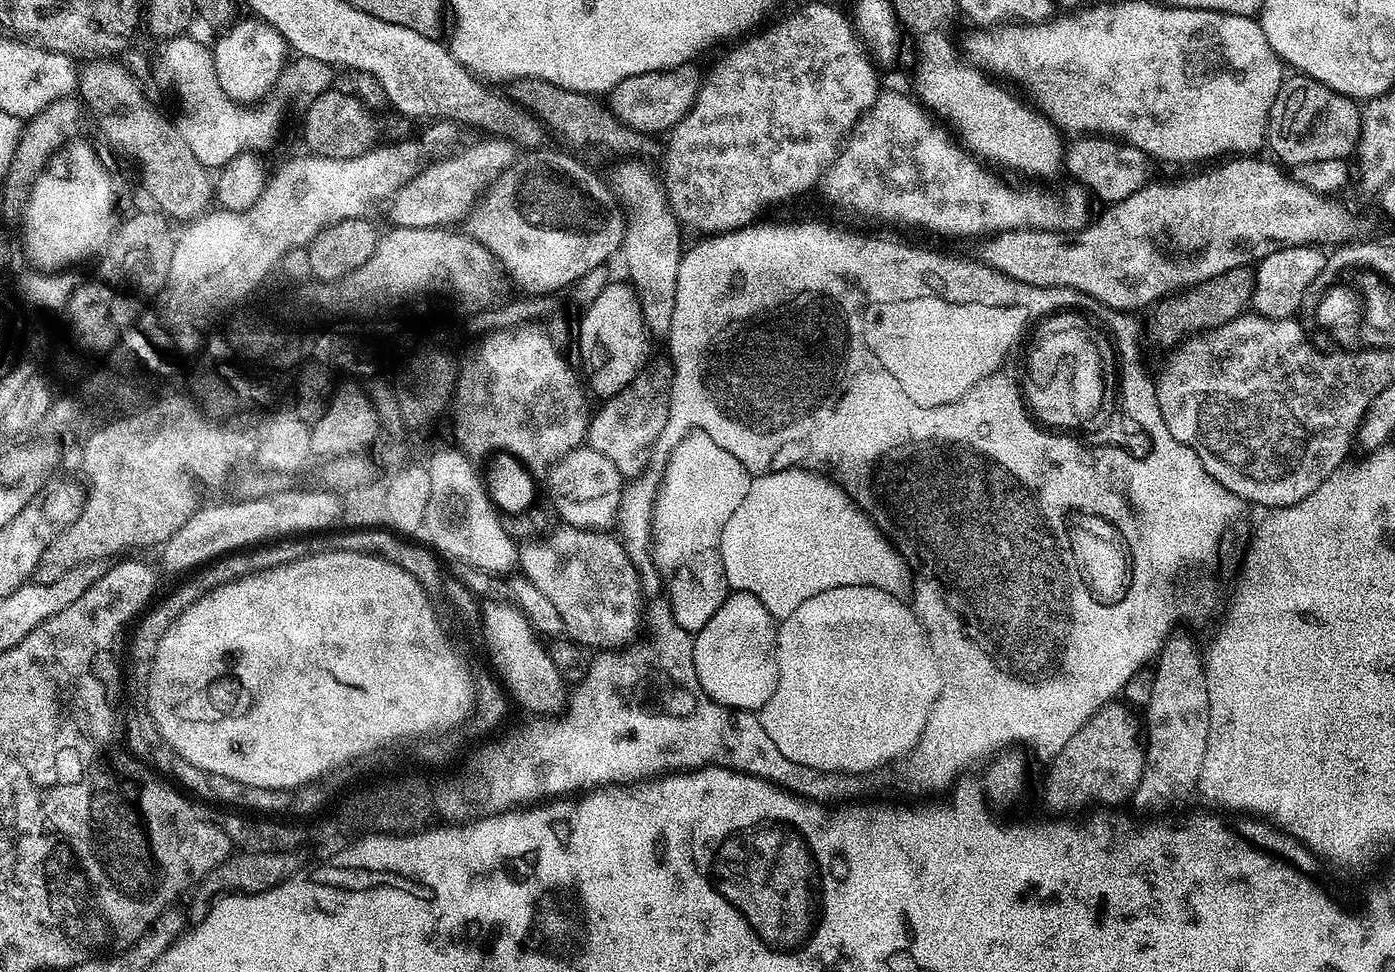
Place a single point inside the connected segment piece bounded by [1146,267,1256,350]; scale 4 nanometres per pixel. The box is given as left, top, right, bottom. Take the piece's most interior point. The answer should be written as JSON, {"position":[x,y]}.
{"position":[1204,306]}

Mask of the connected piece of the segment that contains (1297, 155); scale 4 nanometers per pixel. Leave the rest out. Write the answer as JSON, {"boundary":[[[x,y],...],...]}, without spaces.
{"boundary":[[[1289,75],[1280,85],[1278,94],[1274,98],[1274,106],[1270,110],[1267,147],[1269,149],[1272,147],[1271,155],[1284,166],[1295,166],[1306,162],[1327,162],[1330,158],[1348,160],[1355,153],[1356,146],[1360,142],[1360,110],[1361,105],[1357,101],[1330,90],[1317,80],[1310,79],[1309,76]]]}

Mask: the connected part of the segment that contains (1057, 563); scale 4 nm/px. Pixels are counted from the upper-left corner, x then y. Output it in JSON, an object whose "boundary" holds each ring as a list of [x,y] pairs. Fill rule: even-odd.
{"boundary":[[[808,220],[808,221],[806,221],[806,222],[805,222],[805,224],[760,224],[760,223],[761,223],[761,222],[756,222],[756,223],[753,223],[753,224],[752,224],[752,225],[751,225],[751,226],[749,226],[749,227],[747,227],[747,228],[737,228],[737,229],[736,229],[736,231],[734,231],[734,232],[722,232],[722,233],[719,233],[719,234],[712,234],[712,235],[709,235],[709,236],[708,236],[708,237],[707,237],[707,238],[704,238],[704,239],[701,239],[701,240],[704,240],[704,241],[702,241],[702,242],[701,242],[701,244],[696,244],[696,245],[694,245],[694,246],[693,246],[693,248],[692,248],[692,249],[690,249],[690,250],[689,250],[689,252],[688,252],[688,249],[687,249],[687,251],[685,251],[685,252],[684,252],[684,253],[683,253],[683,256],[682,256],[682,259],[681,259],[681,261],[680,261],[680,269],[679,269],[679,270],[678,270],[678,282],[677,282],[677,283],[676,283],[676,309],[675,309],[675,310],[674,310],[674,314],[673,314],[673,315],[672,315],[672,321],[671,321],[671,322],[670,322],[670,330],[669,330],[669,331],[668,331],[668,334],[667,334],[667,337],[666,337],[666,343],[668,343],[668,352],[669,352],[669,354],[668,354],[668,353],[667,353],[667,355],[668,355],[668,356],[669,356],[669,357],[670,357],[670,360],[671,360],[671,363],[672,363],[672,364],[673,364],[673,365],[674,365],[674,367],[675,367],[675,370],[676,370],[676,377],[675,377],[675,378],[674,378],[674,382],[673,382],[673,383],[672,383],[672,397],[671,397],[671,398],[670,398],[670,414],[669,414],[669,415],[668,415],[668,417],[667,417],[667,418],[666,418],[666,426],[665,426],[665,427],[664,427],[664,434],[663,434],[663,437],[662,437],[662,440],[663,440],[663,443],[665,443],[665,442],[666,442],[666,443],[668,443],[668,446],[675,446],[675,445],[676,445],[676,444],[677,444],[677,443],[678,443],[678,441],[680,441],[680,439],[682,439],[682,438],[684,438],[684,437],[687,437],[687,436],[688,436],[688,435],[689,435],[689,434],[688,434],[688,433],[687,433],[687,432],[688,432],[688,431],[690,431],[690,432],[689,432],[689,433],[691,433],[691,432],[692,432],[692,431],[693,431],[693,430],[695,430],[695,431],[696,431],[696,432],[704,432],[704,433],[705,433],[705,434],[706,434],[706,435],[707,435],[707,436],[709,436],[709,437],[710,437],[710,438],[714,438],[714,442],[718,442],[718,446],[722,446],[722,450],[730,450],[730,454],[734,454],[734,458],[738,458],[738,462],[742,462],[742,466],[746,466],[746,470],[747,470],[747,471],[748,471],[748,472],[749,472],[749,474],[751,474],[751,475],[752,475],[752,476],[753,476],[753,477],[758,477],[758,476],[762,476],[762,475],[770,475],[770,473],[772,473],[772,472],[778,472],[778,471],[786,471],[786,470],[787,470],[787,468],[803,468],[803,469],[811,469],[811,470],[827,470],[827,471],[828,471],[828,472],[829,472],[829,473],[832,473],[832,474],[834,474],[834,476],[835,476],[835,479],[836,479],[836,480],[837,480],[837,481],[839,481],[839,483],[840,483],[840,484],[842,484],[842,485],[844,485],[844,486],[846,486],[846,489],[847,489],[847,491],[848,491],[848,493],[849,493],[849,495],[850,495],[850,496],[851,496],[851,497],[852,497],[852,498],[853,498],[853,500],[855,500],[855,501],[856,501],[856,502],[857,502],[857,503],[858,503],[858,505],[860,505],[860,507],[861,507],[861,508],[863,508],[863,510],[864,510],[864,513],[865,513],[865,514],[866,514],[866,515],[867,515],[867,516],[870,516],[870,517],[871,517],[871,518],[872,518],[872,520],[873,520],[873,521],[874,521],[874,522],[875,522],[875,524],[879,524],[879,525],[880,525],[880,531],[881,531],[881,532],[883,532],[883,533],[884,533],[884,535],[885,535],[885,536],[887,536],[887,537],[888,537],[888,539],[889,539],[889,540],[891,540],[891,541],[892,541],[892,543],[893,543],[893,544],[895,544],[895,545],[896,545],[896,550],[897,550],[897,552],[899,552],[899,553],[900,553],[900,555],[901,555],[901,556],[903,556],[903,557],[905,557],[905,558],[908,558],[908,559],[907,559],[907,561],[908,561],[908,565],[909,565],[909,567],[910,567],[910,568],[911,568],[911,569],[912,569],[912,574],[913,574],[913,577],[912,577],[912,597],[911,597],[911,599],[910,599],[910,600],[911,600],[911,603],[912,603],[912,604],[913,604],[913,605],[914,605],[914,611],[915,611],[915,614],[916,614],[916,616],[917,616],[917,617],[918,617],[918,618],[919,618],[919,620],[920,620],[920,625],[922,625],[922,627],[923,627],[923,628],[924,628],[924,629],[925,629],[925,630],[926,630],[926,634],[927,634],[927,635],[928,635],[928,641],[929,641],[929,642],[930,642],[930,646],[931,646],[931,647],[932,647],[932,649],[933,649],[933,650],[934,650],[934,654],[935,654],[935,655],[936,655],[936,661],[937,661],[937,662],[938,662],[938,666],[939,666],[939,667],[940,667],[940,673],[941,673],[941,674],[942,674],[942,678],[943,678],[943,679],[944,679],[944,686],[943,686],[943,688],[941,688],[941,690],[940,690],[940,697],[938,697],[938,699],[937,699],[937,700],[936,700],[936,701],[935,701],[935,702],[934,702],[934,706],[933,706],[933,707],[932,707],[932,709],[931,709],[931,710],[930,710],[930,718],[926,718],[926,730],[922,730],[922,738],[921,738],[921,739],[920,739],[920,741],[918,741],[918,743],[916,743],[916,746],[915,746],[915,749],[914,749],[914,757],[915,757],[915,756],[916,756],[916,776],[917,776],[917,778],[918,778],[918,779],[920,779],[920,784],[921,784],[921,786],[922,786],[922,787],[924,787],[924,788],[944,788],[944,789],[943,789],[943,790],[948,790],[948,789],[951,789],[951,787],[952,787],[952,785],[953,785],[953,784],[955,784],[955,783],[956,783],[956,781],[957,781],[957,779],[958,779],[958,777],[959,777],[959,776],[960,776],[960,775],[961,775],[961,773],[963,773],[963,772],[964,772],[964,771],[965,771],[965,770],[968,770],[968,769],[971,769],[971,768],[968,768],[968,767],[970,767],[970,766],[971,766],[971,764],[972,764],[972,763],[974,763],[974,762],[975,762],[975,760],[980,760],[980,759],[982,759],[982,758],[983,758],[983,756],[988,756],[988,755],[990,755],[990,756],[989,756],[989,757],[991,757],[991,756],[992,756],[992,755],[993,755],[993,754],[996,754],[996,753],[999,753],[999,752],[1000,752],[1000,751],[1001,751],[1001,750],[1004,750],[1004,749],[1007,749],[1007,748],[1004,748],[1004,747],[1006,747],[1006,746],[1007,746],[1007,744],[1029,744],[1029,746],[1030,746],[1030,747],[1032,747],[1032,748],[1037,748],[1037,750],[1038,750],[1038,751],[1040,751],[1040,752],[1041,752],[1041,754],[1042,754],[1042,755],[1044,755],[1044,756],[1045,756],[1045,758],[1051,758],[1051,757],[1053,757],[1053,756],[1056,756],[1056,755],[1058,755],[1058,754],[1059,754],[1059,753],[1060,753],[1060,751],[1061,751],[1061,750],[1062,750],[1062,746],[1066,746],[1066,742],[1070,742],[1070,738],[1074,738],[1074,734],[1078,734],[1078,730],[1082,730],[1082,726],[1086,726],[1086,722],[1087,722],[1087,721],[1088,721],[1088,719],[1089,719],[1089,718],[1090,718],[1090,717],[1091,717],[1091,716],[1092,716],[1092,715],[1094,715],[1094,713],[1096,713],[1096,712],[1097,712],[1097,711],[1098,711],[1098,710],[1099,710],[1099,708],[1102,708],[1102,707],[1104,707],[1104,705],[1105,705],[1105,704],[1107,704],[1107,703],[1109,703],[1109,701],[1111,701],[1111,700],[1112,700],[1112,699],[1113,699],[1113,696],[1112,696],[1112,692],[1116,692],[1116,693],[1119,693],[1119,692],[1120,692],[1120,691],[1121,691],[1121,688],[1122,688],[1122,686],[1123,686],[1123,685],[1124,685],[1124,684],[1126,684],[1126,683],[1128,683],[1128,682],[1130,682],[1130,678],[1132,678],[1132,677],[1133,677],[1133,675],[1134,675],[1134,673],[1135,673],[1135,672],[1136,672],[1136,671],[1138,671],[1138,670],[1139,670],[1139,669],[1140,669],[1140,668],[1143,668],[1143,667],[1145,667],[1145,665],[1147,665],[1147,664],[1148,664],[1148,663],[1149,663],[1149,662],[1152,662],[1152,661],[1155,661],[1155,659],[1156,659],[1156,657],[1157,657],[1157,656],[1159,656],[1159,655],[1160,655],[1160,648],[1161,648],[1161,646],[1162,646],[1162,645],[1163,645],[1163,644],[1164,644],[1164,639],[1165,639],[1165,638],[1167,638],[1167,636],[1170,636],[1170,635],[1172,635],[1172,633],[1173,633],[1173,631],[1174,631],[1174,623],[1173,623],[1173,619],[1174,619],[1174,616],[1176,616],[1176,614],[1178,614],[1178,613],[1180,613],[1180,612],[1184,612],[1184,611],[1187,611],[1187,608],[1188,608],[1188,607],[1191,607],[1191,606],[1192,606],[1192,605],[1195,605],[1195,604],[1196,604],[1196,603],[1197,603],[1197,600],[1196,600],[1196,595],[1198,595],[1198,594],[1199,594],[1199,592],[1204,592],[1204,591],[1206,591],[1206,590],[1207,590],[1207,588],[1208,588],[1208,587],[1210,587],[1210,586],[1211,586],[1211,584],[1212,584],[1212,583],[1214,583],[1214,582],[1215,582],[1215,580],[1216,580],[1216,545],[1218,545],[1218,544],[1219,544],[1219,542],[1220,542],[1220,539],[1222,539],[1222,538],[1223,538],[1223,536],[1224,536],[1224,531],[1226,531],[1226,530],[1227,530],[1227,528],[1228,528],[1228,526],[1227,526],[1227,524],[1228,524],[1228,523],[1230,523],[1230,522],[1231,522],[1231,520],[1232,520],[1232,515],[1234,515],[1234,514],[1235,514],[1235,512],[1236,512],[1236,504],[1237,504],[1237,501],[1236,501],[1236,500],[1235,500],[1235,499],[1234,499],[1234,497],[1233,497],[1233,495],[1232,495],[1232,493],[1231,493],[1231,492],[1225,492],[1225,490],[1224,490],[1224,487],[1222,487],[1222,485],[1220,485],[1220,484],[1218,484],[1218,483],[1217,483],[1217,482],[1216,482],[1216,479],[1215,479],[1215,478],[1213,478],[1213,476],[1209,476],[1209,474],[1208,474],[1208,472],[1207,472],[1207,471],[1206,471],[1206,469],[1205,469],[1205,468],[1201,468],[1201,467],[1200,467],[1200,459],[1199,459],[1199,458],[1198,458],[1198,454],[1194,454],[1194,453],[1193,453],[1193,452],[1190,452],[1190,451],[1187,451],[1187,450],[1186,450],[1186,449],[1185,449],[1185,448],[1183,448],[1183,446],[1181,446],[1181,444],[1177,444],[1177,442],[1176,442],[1176,440],[1175,440],[1175,438],[1173,438],[1173,437],[1172,437],[1172,436],[1170,436],[1170,435],[1169,435],[1169,434],[1168,434],[1168,431],[1167,431],[1167,430],[1166,430],[1166,422],[1165,422],[1165,421],[1164,421],[1164,420],[1161,420],[1161,418],[1160,418],[1160,411],[1159,411],[1159,410],[1158,410],[1158,406],[1157,406],[1157,405],[1156,405],[1156,403],[1155,403],[1155,402],[1154,402],[1154,380],[1153,380],[1153,377],[1152,377],[1152,376],[1151,376],[1151,375],[1150,375],[1150,376],[1149,376],[1149,377],[1148,377],[1148,376],[1147,376],[1147,374],[1146,374],[1146,373],[1144,373],[1144,372],[1143,372],[1143,370],[1142,370],[1142,369],[1140,369],[1140,332],[1141,332],[1141,336],[1142,336],[1142,328],[1141,328],[1141,325],[1140,325],[1140,328],[1139,328],[1139,326],[1138,326],[1138,325],[1136,325],[1136,319],[1137,319],[1137,317],[1136,317],[1136,316],[1135,316],[1135,315],[1132,315],[1132,314],[1129,314],[1129,313],[1127,313],[1127,312],[1119,312],[1119,311],[1118,311],[1118,310],[1114,310],[1114,309],[1113,309],[1113,308],[1107,308],[1107,306],[1106,306],[1106,305],[1105,305],[1105,304],[1103,304],[1103,303],[1102,303],[1102,302],[1100,302],[1100,301],[1098,301],[1098,300],[1095,300],[1095,299],[1094,299],[1094,298],[1092,298],[1092,297],[1090,297],[1090,296],[1087,296],[1087,295],[1086,295],[1086,294],[1082,294],[1082,293],[1081,293],[1081,292],[1076,292],[1076,291],[1074,291],[1074,289],[1073,289],[1073,288],[1039,288],[1039,287],[1038,287],[1038,286],[1030,286],[1030,285],[1029,285],[1029,284],[1027,284],[1027,283],[1026,283],[1026,282],[1018,282],[1018,281],[1017,281],[1017,280],[1015,280],[1015,279],[1014,279],[1014,278],[1010,278],[1010,277],[1009,277],[1009,276],[1007,276],[1007,274],[1005,274],[1005,272],[1000,272],[1000,271],[998,271],[998,270],[997,270],[997,268],[992,268],[992,267],[990,267],[990,266],[989,266],[989,264],[985,264],[985,263],[983,263],[983,262],[981,262],[981,261],[980,261],[980,260],[979,260],[979,259],[976,259],[976,260],[977,260],[977,261],[976,261],[976,260],[963,260],[963,258],[962,258],[962,257],[960,257],[960,256],[943,256],[943,254],[942,254],[942,253],[940,253],[940,252],[931,252],[931,250],[930,250],[930,249],[928,249],[928,248],[911,248],[911,246],[910,246],[910,245],[908,245],[908,244],[899,244],[899,242],[898,242],[898,241],[896,241],[896,240],[879,240],[879,238],[878,238],[878,237],[876,237],[876,236],[868,236],[868,237],[864,237],[864,236],[855,236],[855,234],[854,234],[854,233],[852,233],[852,232],[843,232],[843,230],[842,230],[842,229],[840,229],[840,228],[831,228],[831,226],[830,226],[830,225],[828,225],[828,224],[815,224],[815,222],[814,222],[814,221],[812,221],[812,220]],[[1043,316],[1052,316],[1052,317],[1050,317],[1050,318],[1049,318],[1049,320],[1044,320],[1044,321],[1042,321],[1042,322],[1041,322],[1041,324],[1040,324],[1040,325],[1038,325],[1038,326],[1037,326],[1037,328],[1036,328],[1036,329],[1034,329],[1034,330],[1033,330],[1033,332],[1032,332],[1032,341],[1030,341],[1030,342],[1029,342],[1029,344],[1027,344],[1027,340],[1028,340],[1028,324],[1032,324],[1032,323],[1034,323],[1034,322],[1035,322],[1035,320],[1040,320],[1040,319],[1042,319],[1042,318],[1043,318]]]}

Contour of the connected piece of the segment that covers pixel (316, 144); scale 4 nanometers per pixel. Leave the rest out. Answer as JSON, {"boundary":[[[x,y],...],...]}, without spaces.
{"boundary":[[[329,90],[314,98],[303,113],[304,116],[304,140],[308,143],[307,151],[317,156],[326,158],[354,158],[366,154],[371,148],[377,147],[380,140],[380,124],[376,121],[377,113],[364,105],[351,91],[336,92]]]}

